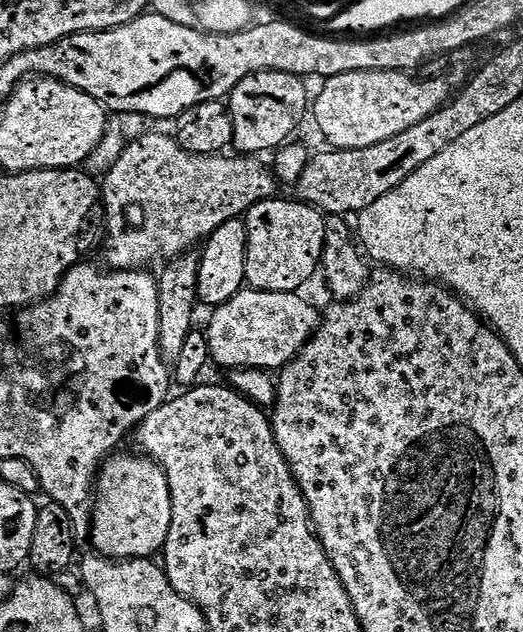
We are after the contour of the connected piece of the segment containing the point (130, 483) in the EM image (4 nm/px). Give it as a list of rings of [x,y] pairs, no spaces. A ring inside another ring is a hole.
[[[115,456],[103,465],[98,480],[98,501],[104,508],[94,510],[91,547],[100,556],[120,562],[136,557],[155,557],[163,549],[170,530],[172,503],[168,479],[163,468],[151,458],[139,460],[136,456]]]

